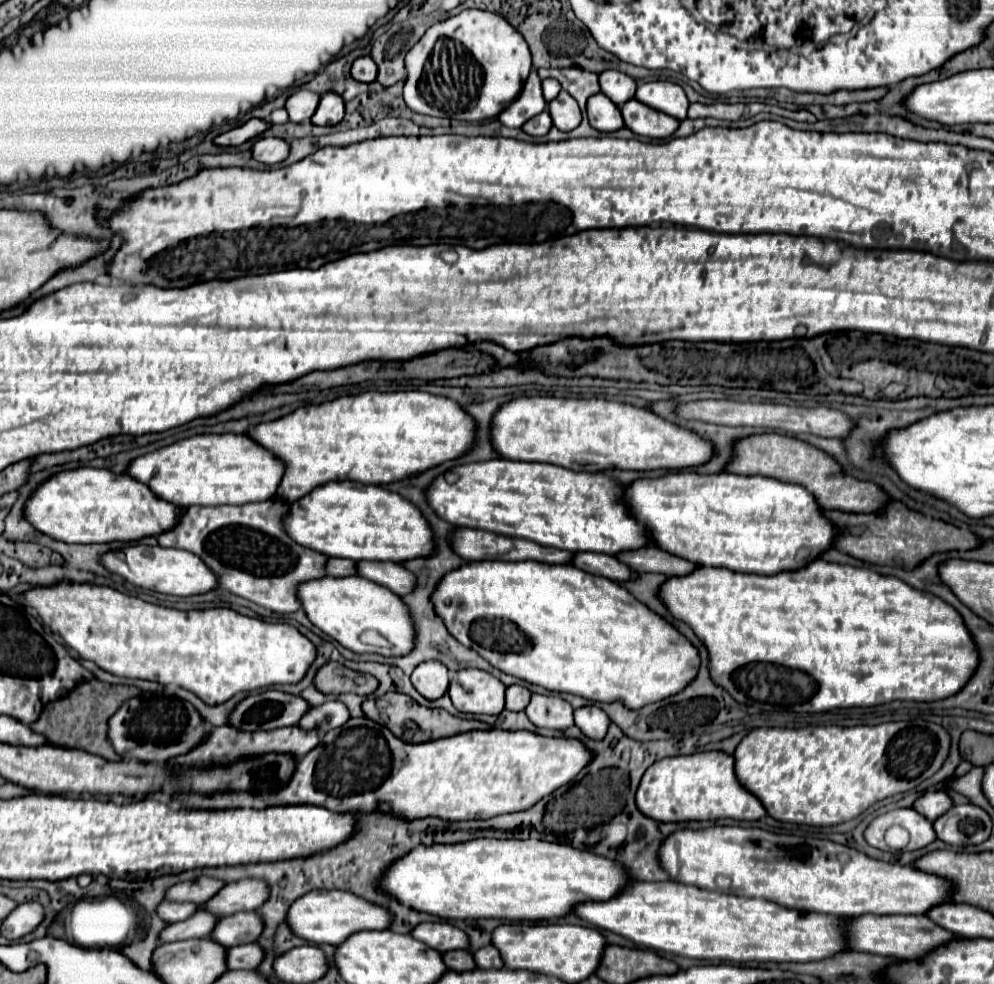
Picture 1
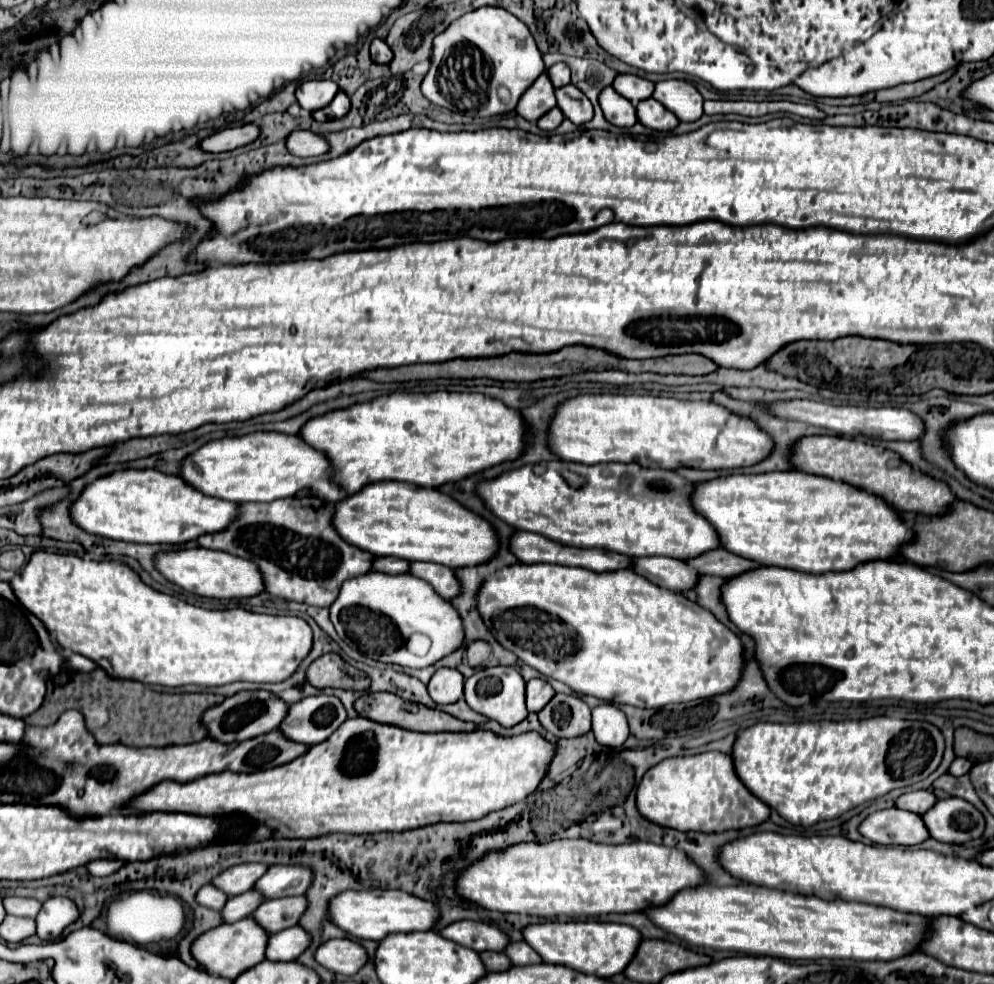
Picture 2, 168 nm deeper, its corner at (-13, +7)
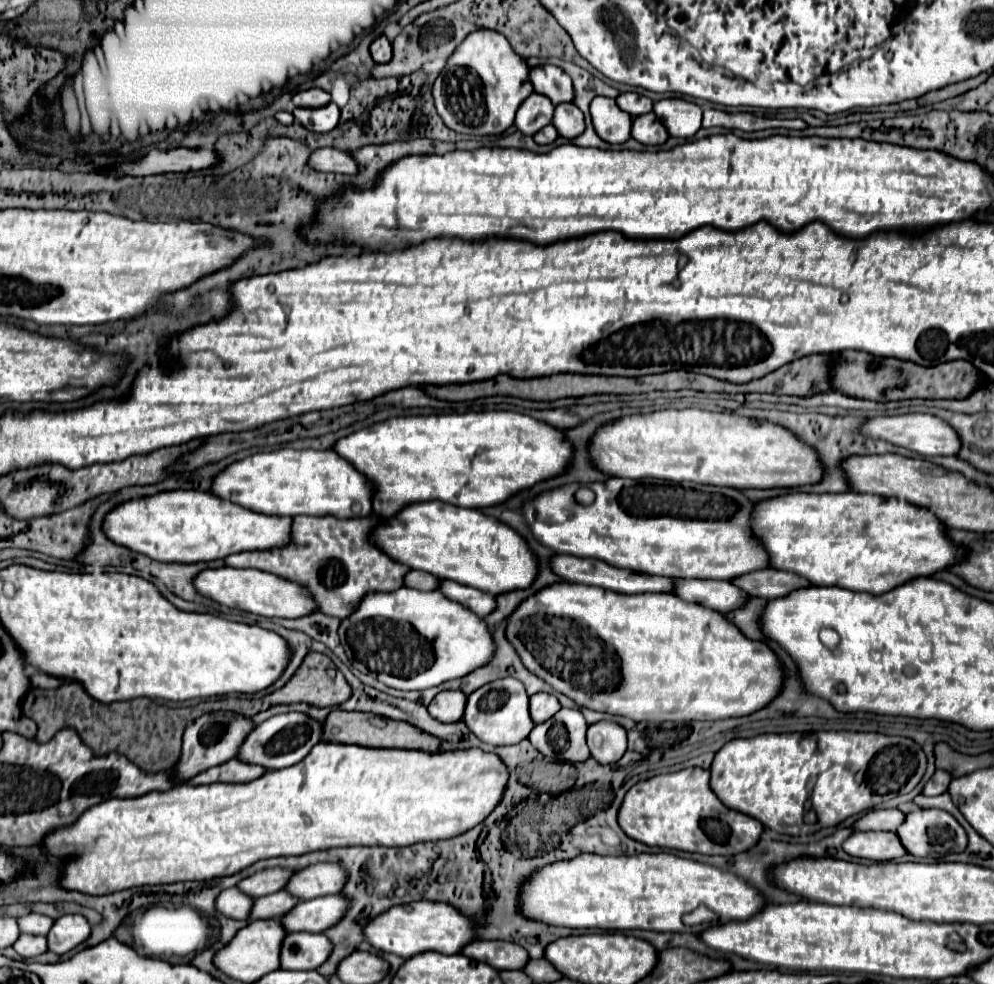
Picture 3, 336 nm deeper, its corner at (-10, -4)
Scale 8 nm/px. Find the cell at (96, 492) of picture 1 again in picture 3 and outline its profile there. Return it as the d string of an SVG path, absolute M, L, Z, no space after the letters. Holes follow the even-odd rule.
M164 491L128 501L106 515L106 535L136 553L166 563L200 563L226 559L240 551L266 551L290 543L290 517L264 515L204 491Z

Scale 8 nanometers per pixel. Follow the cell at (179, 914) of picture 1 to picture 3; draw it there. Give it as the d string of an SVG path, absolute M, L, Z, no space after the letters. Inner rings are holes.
M232 887L232 889L226 889L218 895L216 909L226 917L246 921L248 911L252 909L252 903L254 903L254 899L250 895L244 895L244 891L240 891L238 887Z

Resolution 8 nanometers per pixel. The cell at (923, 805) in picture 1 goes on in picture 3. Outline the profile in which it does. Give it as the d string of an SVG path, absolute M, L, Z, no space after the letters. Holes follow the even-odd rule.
M882 809L882 811L868 811L862 815L852 829L854 831L896 831L904 821L904 813L898 809Z

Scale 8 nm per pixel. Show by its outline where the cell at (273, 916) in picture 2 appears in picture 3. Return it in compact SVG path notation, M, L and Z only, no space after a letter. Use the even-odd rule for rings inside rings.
M338 893L300 901L280 921L288 933L292 931L322 933L328 927L334 927L346 913L348 913L348 897Z

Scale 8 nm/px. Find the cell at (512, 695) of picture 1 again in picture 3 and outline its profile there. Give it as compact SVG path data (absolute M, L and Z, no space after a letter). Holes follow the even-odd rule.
M536 693L530 697L530 715L534 723L544 723L560 711L560 703L552 693Z

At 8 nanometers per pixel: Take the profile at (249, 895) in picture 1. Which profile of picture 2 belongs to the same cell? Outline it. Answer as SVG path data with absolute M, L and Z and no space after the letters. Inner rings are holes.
M269 866L269 870L257 880L255 890L265 898L299 896L311 884L311 870L303 866Z

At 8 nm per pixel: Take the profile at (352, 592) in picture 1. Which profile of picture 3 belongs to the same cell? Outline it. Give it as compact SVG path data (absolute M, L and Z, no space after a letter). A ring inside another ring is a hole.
M402 587L392 593L370 593L340 625L340 641L352 665L388 687L418 691L442 685L484 667L494 655L488 623L440 591Z

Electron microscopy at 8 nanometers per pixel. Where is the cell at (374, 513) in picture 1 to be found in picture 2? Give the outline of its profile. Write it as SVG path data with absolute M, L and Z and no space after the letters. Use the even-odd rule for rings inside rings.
M383 480L383 482L369 484L367 488L359 490L359 494L351 494L343 498L341 502L335 504L331 524L343 540L357 546L359 550L371 552L373 556L395 556L409 562L423 560L423 562L443 564L449 568L461 568L471 564L483 564L497 550L497 538L487 520L465 510L459 502L455 502L447 494L441 494L435 488L413 486L407 482Z

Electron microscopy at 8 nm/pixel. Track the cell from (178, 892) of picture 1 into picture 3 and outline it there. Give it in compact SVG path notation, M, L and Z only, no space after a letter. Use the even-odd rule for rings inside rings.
M276 867L276 869L264 869L264 871L258 871L254 873L252 877L240 881L240 889L258 899L258 897L264 897L264 895L270 895L270 893L276 893L280 889L286 887L286 881L294 875L296 871L294 869L288 869L288 867Z

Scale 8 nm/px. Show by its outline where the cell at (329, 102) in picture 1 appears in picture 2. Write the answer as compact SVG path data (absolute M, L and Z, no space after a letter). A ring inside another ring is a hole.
M337 92L335 100L327 106L327 108L321 108L317 112L313 112L313 118L319 120L319 122L327 122L327 120L335 120L335 118L343 118L347 112L351 110L351 100L345 92Z

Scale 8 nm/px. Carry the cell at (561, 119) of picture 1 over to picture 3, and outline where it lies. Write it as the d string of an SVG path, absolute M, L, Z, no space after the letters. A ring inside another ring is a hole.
M560 103L556 105L552 125L562 137L574 139L584 131L584 115L574 103Z

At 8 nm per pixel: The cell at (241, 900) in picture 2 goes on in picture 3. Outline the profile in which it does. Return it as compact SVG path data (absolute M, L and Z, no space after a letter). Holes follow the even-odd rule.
M286 891L264 895L264 897L258 897L254 901L250 919L270 919L270 917L280 919L282 915L286 915L298 903L300 903L300 899L296 899L294 895L288 895Z

